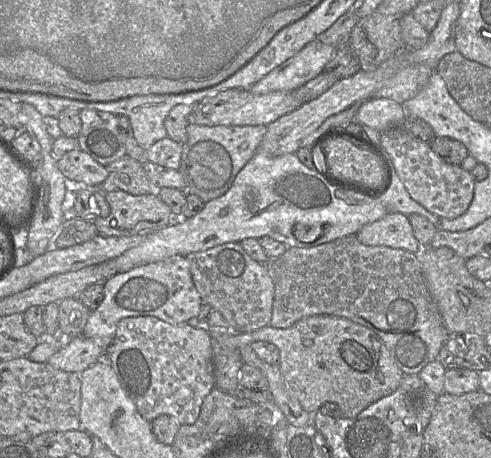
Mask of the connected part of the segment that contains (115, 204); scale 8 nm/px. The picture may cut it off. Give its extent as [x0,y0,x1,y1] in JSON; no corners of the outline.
[93,189,175,236]

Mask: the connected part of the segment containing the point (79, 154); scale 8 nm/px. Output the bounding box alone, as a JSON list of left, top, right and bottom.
[57,150,109,187]

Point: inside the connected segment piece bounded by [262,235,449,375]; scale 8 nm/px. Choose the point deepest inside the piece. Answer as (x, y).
(382, 288)

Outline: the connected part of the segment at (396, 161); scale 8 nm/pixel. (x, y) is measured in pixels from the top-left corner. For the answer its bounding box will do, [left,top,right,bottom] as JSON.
[378,124,475,219]

